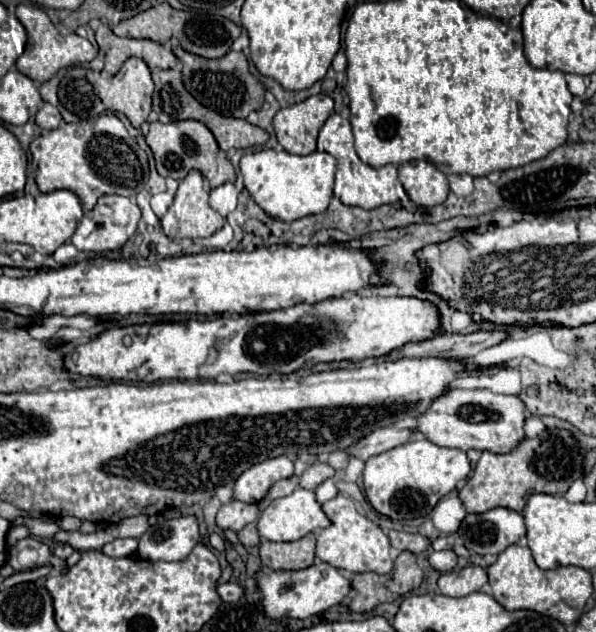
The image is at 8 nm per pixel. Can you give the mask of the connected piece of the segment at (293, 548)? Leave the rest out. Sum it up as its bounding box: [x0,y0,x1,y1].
[259,533,315,571]

